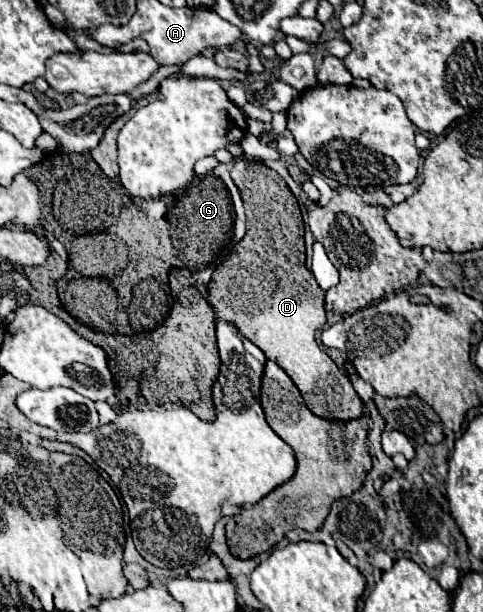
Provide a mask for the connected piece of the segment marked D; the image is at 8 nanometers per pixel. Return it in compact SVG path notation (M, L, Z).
M236 160L230 170L246 208L246 236L212 272L208 302L218 320L232 322L240 334L260 346L298 386L304 404L326 420L352 420L364 412L362 400L348 376L316 344L316 330L324 326L324 290L304 266L304 222L298 200L280 174L256 160Z

